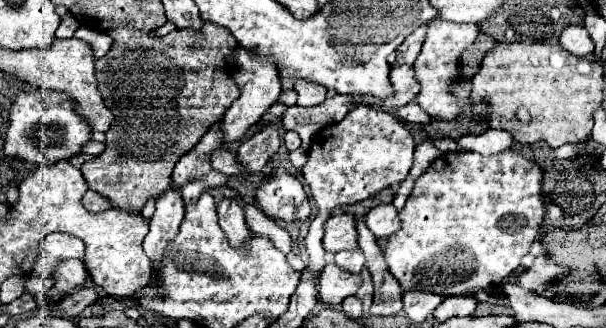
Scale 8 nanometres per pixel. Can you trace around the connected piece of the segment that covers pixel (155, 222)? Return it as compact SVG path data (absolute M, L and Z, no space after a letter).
M167 190L157 198L157 210L149 222L149 234L143 240L143 250L153 262L153 270L159 268L157 262L163 260L171 240L179 234L179 224L183 220L185 206L179 190Z

